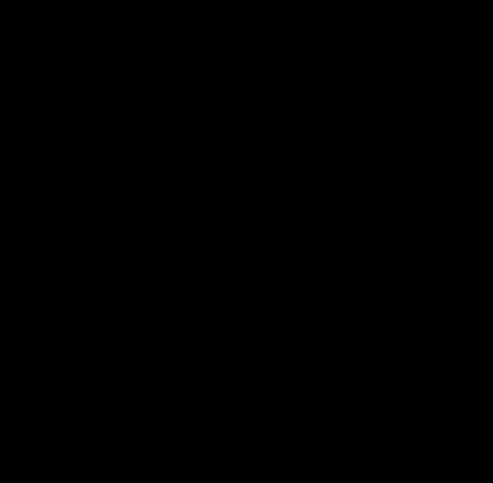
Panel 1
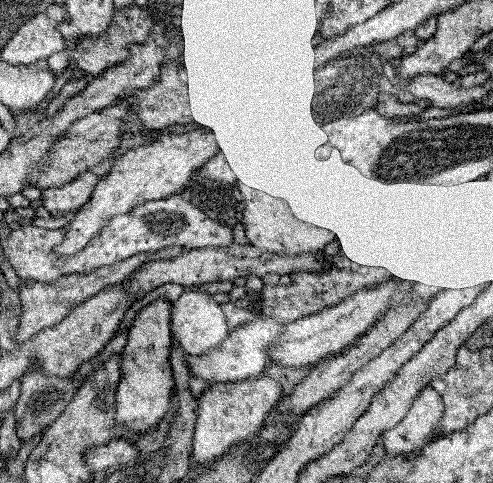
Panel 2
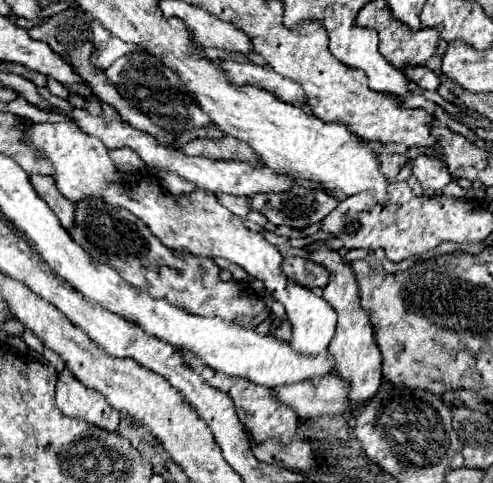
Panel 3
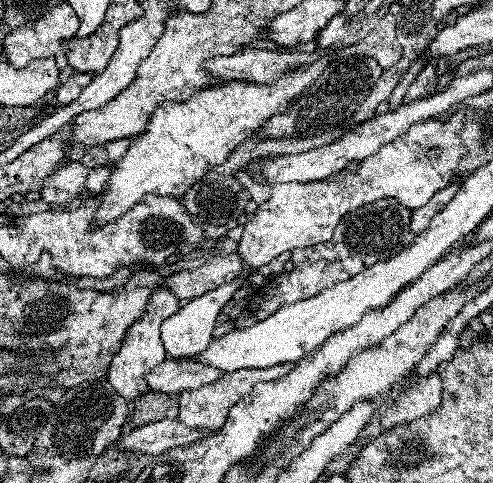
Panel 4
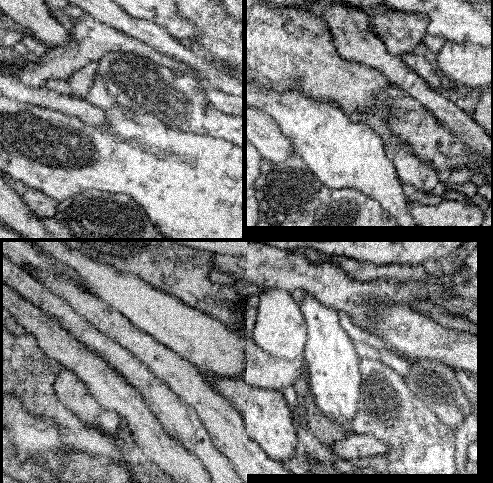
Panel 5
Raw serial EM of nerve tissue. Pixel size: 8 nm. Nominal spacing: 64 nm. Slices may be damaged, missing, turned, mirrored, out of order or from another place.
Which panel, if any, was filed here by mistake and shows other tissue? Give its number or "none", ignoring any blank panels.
none

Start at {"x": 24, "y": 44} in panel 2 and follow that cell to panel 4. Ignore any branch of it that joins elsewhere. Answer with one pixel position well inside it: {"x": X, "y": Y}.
{"x": 46, "y": 37}

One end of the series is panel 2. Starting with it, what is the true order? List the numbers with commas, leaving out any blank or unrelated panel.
2, 5, 4, 3

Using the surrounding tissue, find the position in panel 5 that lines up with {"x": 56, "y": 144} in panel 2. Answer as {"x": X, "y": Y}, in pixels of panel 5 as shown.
{"x": 429, "y": 121}

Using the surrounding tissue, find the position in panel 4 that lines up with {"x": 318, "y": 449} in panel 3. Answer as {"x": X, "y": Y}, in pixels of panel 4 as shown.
{"x": 158, "y": 425}

